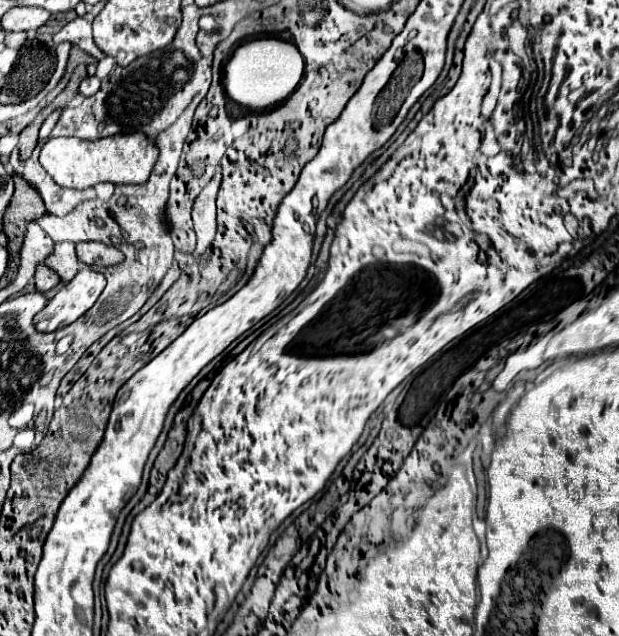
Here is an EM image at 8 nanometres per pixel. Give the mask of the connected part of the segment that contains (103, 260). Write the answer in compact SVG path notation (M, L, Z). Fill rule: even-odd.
M88 241L88 243L78 243L76 245L76 255L80 261L84 261L90 267L108 267L116 265L122 261L122 253L116 247Z

